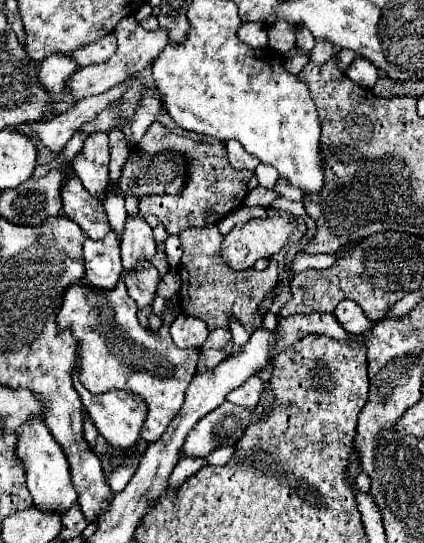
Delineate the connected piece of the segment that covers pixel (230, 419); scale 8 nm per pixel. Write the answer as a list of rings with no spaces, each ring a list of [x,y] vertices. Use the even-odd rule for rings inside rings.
[[[265,383],[265,389],[263,389],[263,393],[261,393],[261,401],[259,401],[259,405],[253,407],[253,409],[245,409],[245,407],[233,405],[233,403],[223,403],[223,405],[217,407],[215,411],[207,413],[207,415],[189,431],[189,435],[187,435],[187,439],[185,439],[185,445],[183,445],[183,449],[181,449],[183,455],[203,457],[203,459],[205,459],[213,449],[217,449],[217,447],[221,447],[221,445],[235,445],[235,443],[241,439],[243,431],[245,431],[249,425],[253,425],[255,421],[261,421],[261,419],[267,419],[267,417],[269,417],[273,405],[275,405],[275,397],[273,397],[273,391],[271,391],[271,385],[269,385],[269,383]]]

